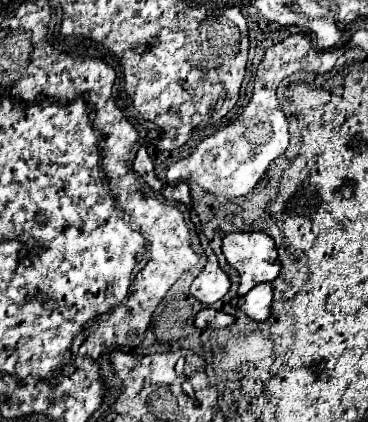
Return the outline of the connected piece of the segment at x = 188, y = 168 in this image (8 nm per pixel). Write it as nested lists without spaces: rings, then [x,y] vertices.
[[[292,34],[290,38],[282,40],[280,44],[272,46],[270,50],[266,50],[266,54],[258,66],[258,72],[256,72],[252,100],[244,108],[244,114],[240,114],[226,128],[204,138],[188,158],[182,158],[176,164],[172,164],[166,172],[166,182],[170,182],[170,184],[196,182],[206,192],[224,196],[224,198],[246,196],[256,186],[256,182],[260,180],[260,176],[264,174],[268,164],[276,156],[284,154],[284,150],[288,148],[288,140],[290,140],[288,120],[278,106],[276,86],[280,84],[282,78],[294,74],[294,72],[300,72],[300,70],[326,72],[334,66],[336,58],[338,58],[336,50],[332,52],[334,54],[332,60],[320,60],[320,56],[312,58],[312,50],[314,50],[312,42],[306,34]]]

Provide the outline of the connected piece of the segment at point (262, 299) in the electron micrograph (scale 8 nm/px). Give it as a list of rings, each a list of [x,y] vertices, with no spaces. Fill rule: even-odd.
[[[256,284],[248,292],[248,296],[242,296],[240,300],[232,300],[234,306],[238,306],[248,318],[252,320],[266,320],[270,316],[270,302],[272,302],[272,286],[270,284]]]

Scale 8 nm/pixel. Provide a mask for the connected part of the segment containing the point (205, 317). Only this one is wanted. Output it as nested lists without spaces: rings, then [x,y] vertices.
[[[204,308],[204,310],[200,310],[200,312],[196,314],[194,326],[196,326],[196,328],[206,328],[206,326],[212,322],[214,316],[216,316],[216,310],[214,310],[214,308]]]

